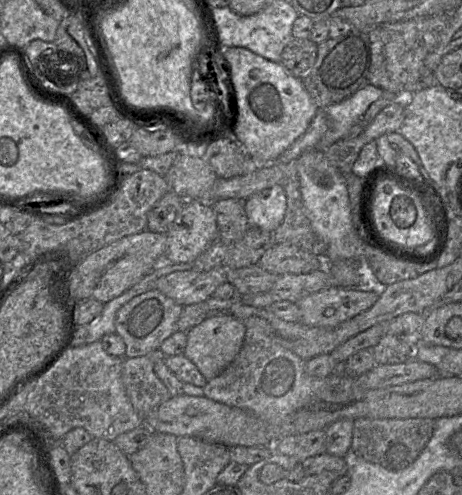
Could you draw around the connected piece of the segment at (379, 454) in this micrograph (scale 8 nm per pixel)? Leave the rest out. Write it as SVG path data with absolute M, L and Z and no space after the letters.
M371 419L354 420L351 449L364 460L391 471L410 466L423 451L433 435L435 419Z

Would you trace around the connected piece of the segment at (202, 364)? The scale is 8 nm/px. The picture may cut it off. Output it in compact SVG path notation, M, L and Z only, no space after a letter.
M211 314L189 329L184 356L196 365L207 381L219 375L237 356L244 341L245 325L231 314Z

